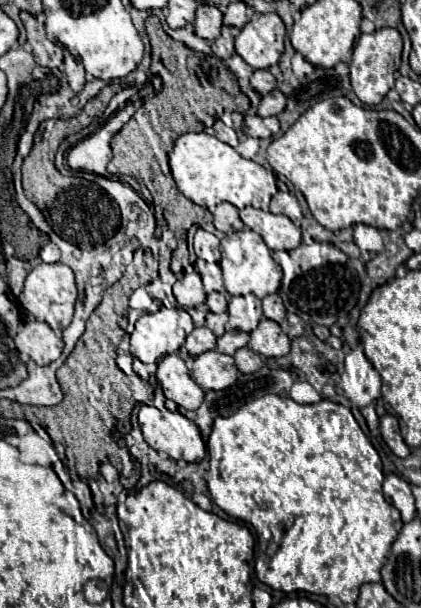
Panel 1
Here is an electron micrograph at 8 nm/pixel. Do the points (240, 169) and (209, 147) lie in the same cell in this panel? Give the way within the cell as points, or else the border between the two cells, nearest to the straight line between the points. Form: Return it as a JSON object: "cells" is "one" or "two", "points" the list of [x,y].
{"cells":"one","points":[[223,165]]}

